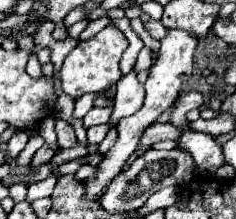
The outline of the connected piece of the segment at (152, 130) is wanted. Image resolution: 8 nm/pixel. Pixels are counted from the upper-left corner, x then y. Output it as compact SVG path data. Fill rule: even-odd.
M158 123L158 125L152 125L146 129L146 135L142 135L140 139L140 147L142 149L150 149L156 143L156 141L162 141L162 139L178 139L180 137L180 129L170 125L170 123Z

